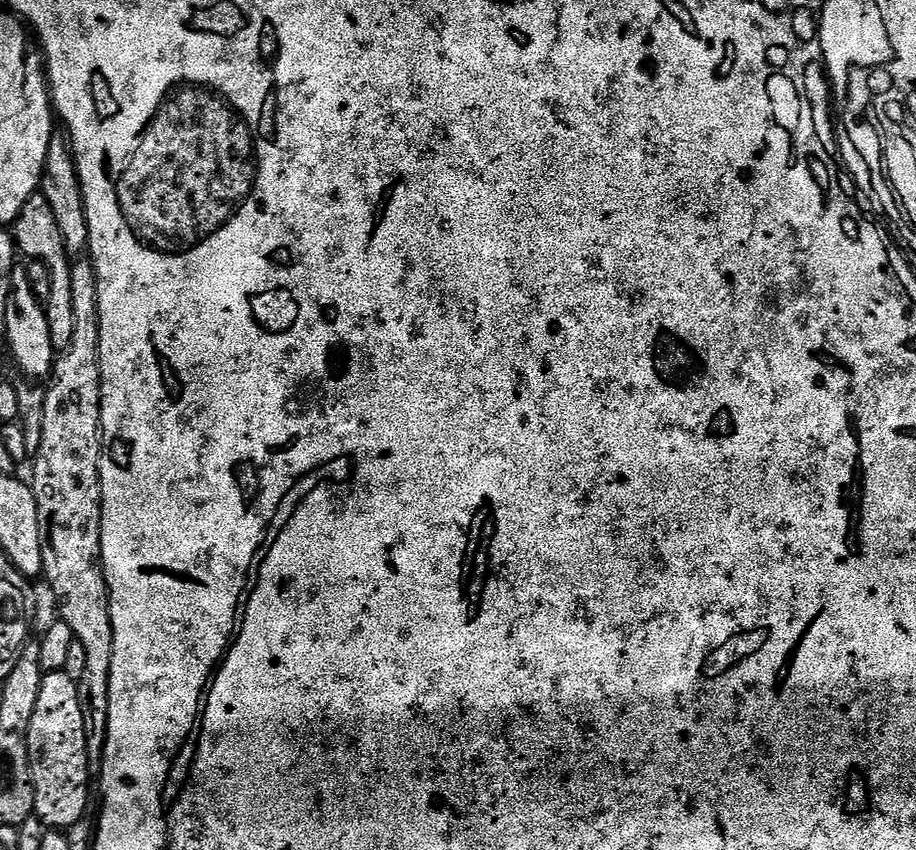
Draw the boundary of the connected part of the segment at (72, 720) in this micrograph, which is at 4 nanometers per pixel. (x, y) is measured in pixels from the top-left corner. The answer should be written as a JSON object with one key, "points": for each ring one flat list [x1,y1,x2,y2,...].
{"points":[[61,670,47,673,42,682,42,690,38,690,38,706,34,706,34,718,30,718,28,731,28,753,32,767,32,785,36,799,35,815,48,830,69,830,84,816,88,808,88,739,82,718,82,702,80,686,69,678,68,673]]}

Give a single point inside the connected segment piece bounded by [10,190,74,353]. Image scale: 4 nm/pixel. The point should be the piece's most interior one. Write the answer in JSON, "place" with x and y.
{"place":[36,232]}

